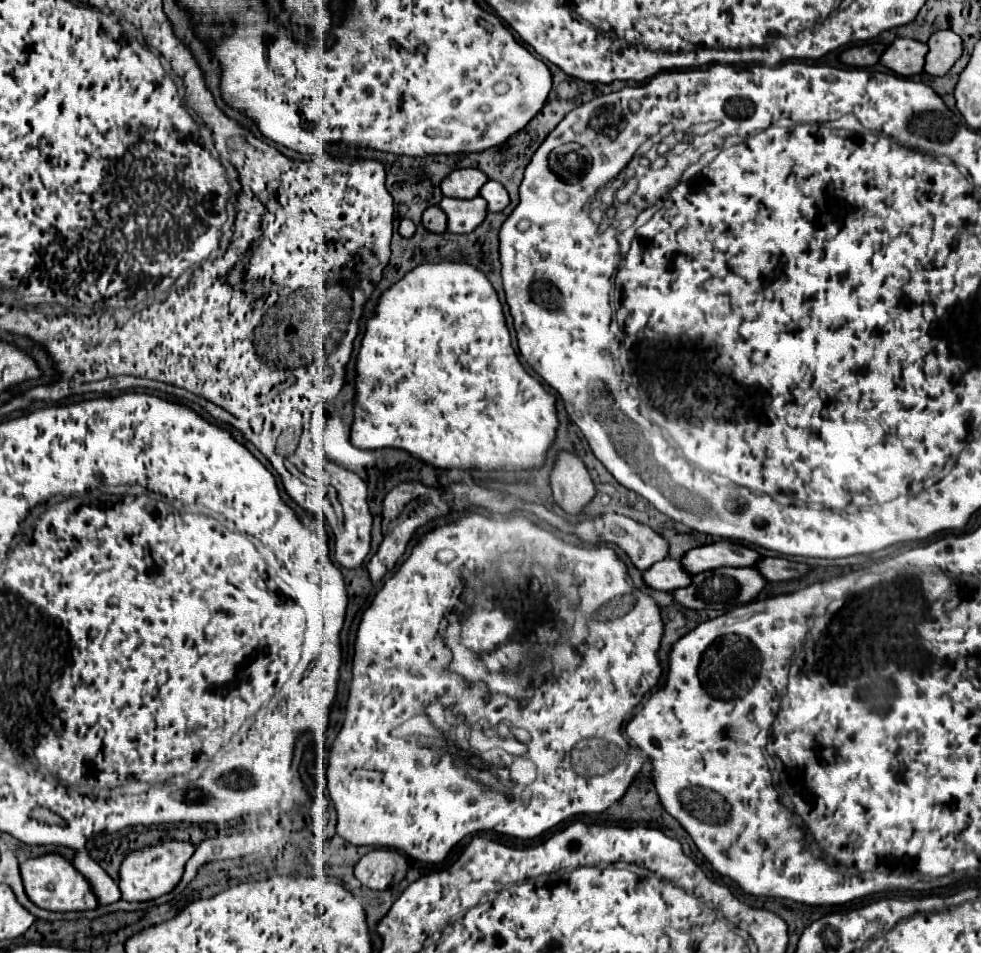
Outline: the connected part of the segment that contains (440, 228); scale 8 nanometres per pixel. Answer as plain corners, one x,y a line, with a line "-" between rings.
430,206
422,216
422,224
426,230
430,230
434,234
444,234
446,232
446,214
438,206

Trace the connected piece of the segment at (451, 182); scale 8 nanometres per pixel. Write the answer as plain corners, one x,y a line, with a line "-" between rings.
460,168
454,170
450,176
446,176
440,184
442,194
450,196
450,198
462,198
462,200
470,200
474,196
478,196
480,188
488,182
486,174
476,170
476,168

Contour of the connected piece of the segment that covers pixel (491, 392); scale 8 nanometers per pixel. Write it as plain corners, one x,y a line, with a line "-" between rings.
440,262
440,264
422,264
418,268
414,268
412,272
408,272
400,282
396,282
390,290
386,290
382,296
380,296
380,302
378,302
378,310
376,310
376,316
368,320
366,324
366,336
362,340
362,348
358,352
358,364
356,364
356,370
358,370
358,376
356,376
356,410
354,410
354,422
352,422
352,444
356,448
362,448
362,450
378,450
378,448
402,448
406,452
410,452
412,456
436,466
436,468
482,468
482,470
498,470
498,468
504,468
504,470
524,470
524,468
536,468
542,464
544,460
544,454
548,450
548,446
552,444
554,436
556,436
556,426
558,426
558,418
556,418
556,408
554,408
554,396
548,394
544,390
544,386
534,378
530,376
524,366
520,364
514,348
512,348
512,340
510,340
510,332
506,328
506,322
504,322
504,314
502,314
502,304
498,300
498,294
496,290
492,288
490,280
474,266
470,264
454,264
454,262

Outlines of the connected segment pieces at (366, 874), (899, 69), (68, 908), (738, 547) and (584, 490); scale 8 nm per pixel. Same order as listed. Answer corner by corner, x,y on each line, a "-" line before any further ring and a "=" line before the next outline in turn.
372,850
358,860
354,876
368,890
392,888
406,876
406,858
398,850
=
898,38
894,40
886,52
882,54
880,62
890,68
898,76
914,76
924,72
924,56
926,56
926,44
912,40
912,38
=
46,854
46,856
26,860
24,864
20,864
20,874
24,880
26,894
36,906
44,910
72,912
72,910
92,910
98,906
98,898
90,882
72,866
70,860
66,860
60,854
=
720,540
720,542
690,550
682,558
682,564
690,574
698,574
698,572
708,572
716,568
726,568
726,566
754,568
758,560
762,560
762,556
756,550
736,542
=
558,452
552,472
550,486
554,492
556,504
560,504
566,512
578,514
596,494
594,482
586,470
586,464
574,452

